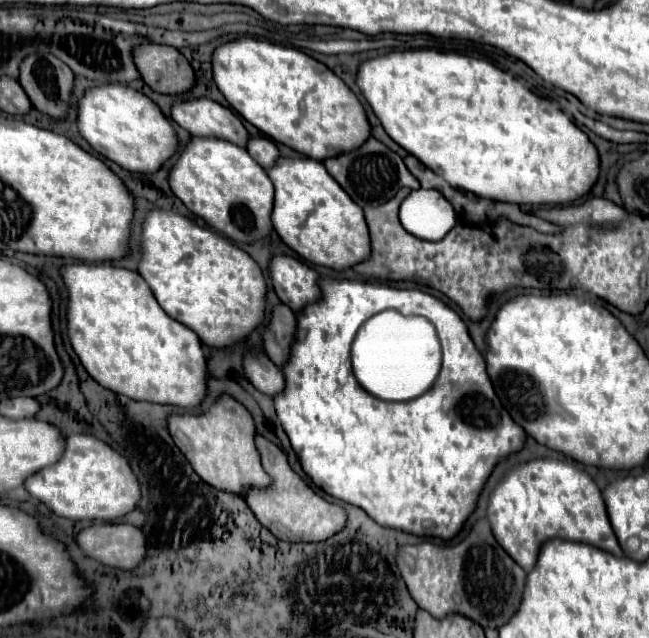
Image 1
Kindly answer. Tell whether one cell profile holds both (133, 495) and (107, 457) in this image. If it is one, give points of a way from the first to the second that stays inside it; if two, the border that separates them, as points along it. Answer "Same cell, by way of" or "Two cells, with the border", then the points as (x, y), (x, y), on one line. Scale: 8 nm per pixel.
Same cell, by way of (118, 477)

